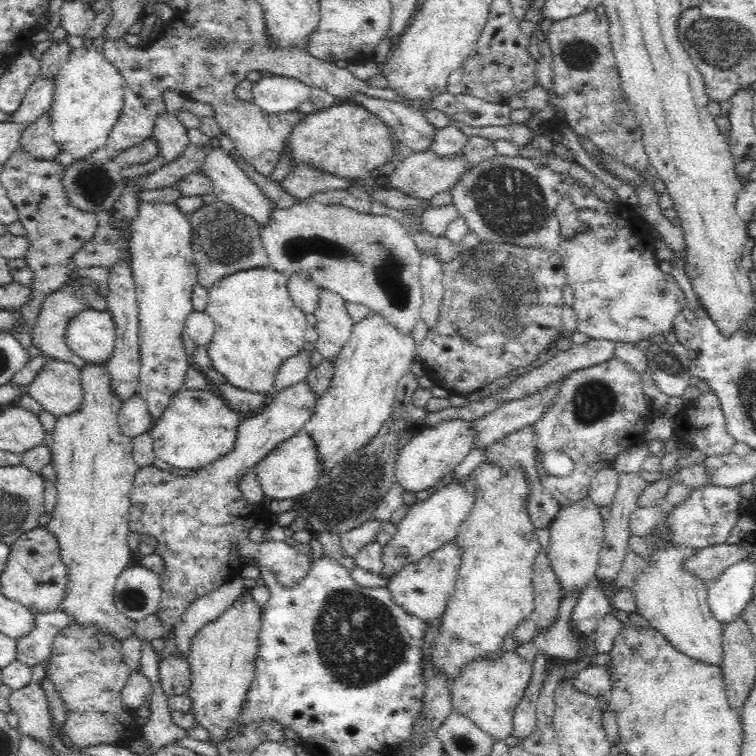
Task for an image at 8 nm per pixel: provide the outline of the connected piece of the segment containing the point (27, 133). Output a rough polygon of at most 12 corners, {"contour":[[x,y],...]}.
{"contour":[[49,112],[20,132],[19,145],[34,159],[53,161],[60,147]]}

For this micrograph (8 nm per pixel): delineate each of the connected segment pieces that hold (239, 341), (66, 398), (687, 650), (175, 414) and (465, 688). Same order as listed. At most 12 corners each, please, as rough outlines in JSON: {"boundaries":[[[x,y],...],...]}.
{"boundaries":[[[268,267],[208,289],[210,362],[230,385],[274,390],[304,346],[289,278]],[[50,359],[27,393],[55,417],[83,399],[80,371]],[[650,542],[637,612],[680,653],[723,667],[697,549]],[[180,389],[150,434],[156,458],[196,471],[234,448],[240,417]],[[517,652],[472,661],[452,680],[454,712],[512,736],[532,664]]]}

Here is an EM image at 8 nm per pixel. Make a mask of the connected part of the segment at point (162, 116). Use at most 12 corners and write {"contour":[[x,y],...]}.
{"contour":[[166,110],[156,115],[151,138],[175,165],[190,146],[187,128]]}

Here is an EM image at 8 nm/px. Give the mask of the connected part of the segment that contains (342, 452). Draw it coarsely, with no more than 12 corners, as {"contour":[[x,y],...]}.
{"contour":[[353,324],[303,429],[322,475],[392,414],[414,337]]}

